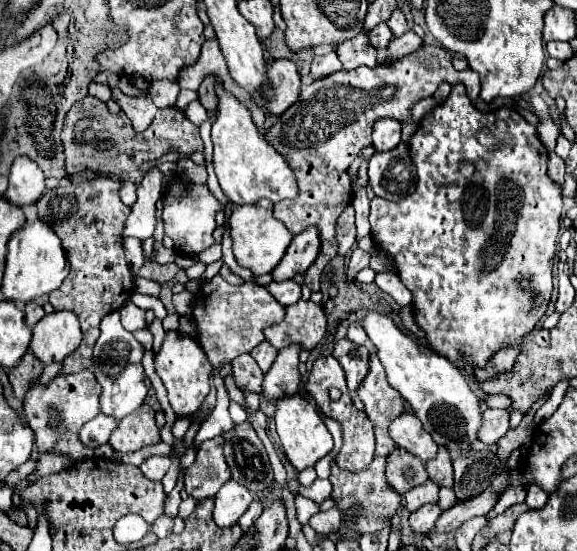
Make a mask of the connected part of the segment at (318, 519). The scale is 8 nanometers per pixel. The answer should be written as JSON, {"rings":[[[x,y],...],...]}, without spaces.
{"rings":[[[330,509],[330,511],[320,511],[309,520],[309,525],[318,533],[329,534],[336,531],[336,527],[340,525],[342,515],[340,509]]]}

